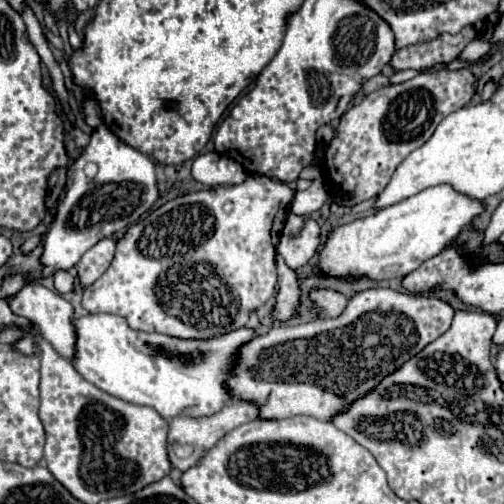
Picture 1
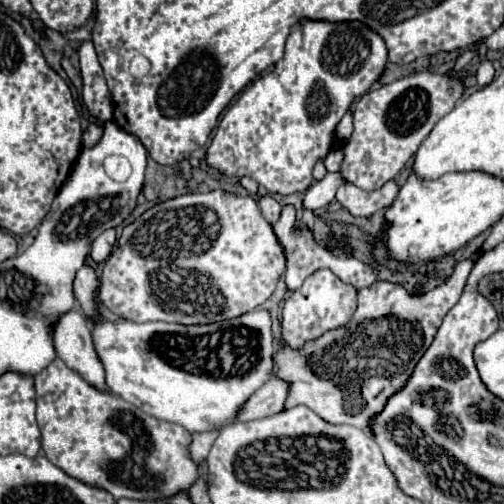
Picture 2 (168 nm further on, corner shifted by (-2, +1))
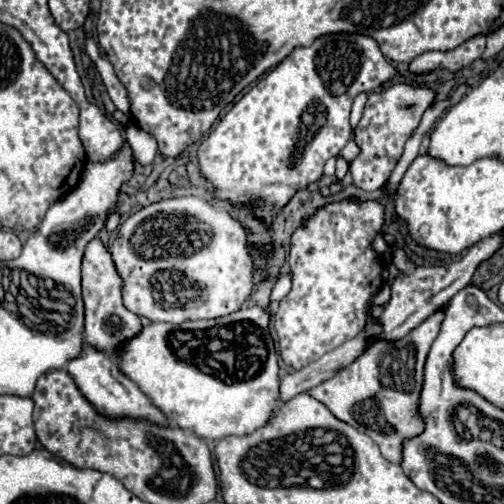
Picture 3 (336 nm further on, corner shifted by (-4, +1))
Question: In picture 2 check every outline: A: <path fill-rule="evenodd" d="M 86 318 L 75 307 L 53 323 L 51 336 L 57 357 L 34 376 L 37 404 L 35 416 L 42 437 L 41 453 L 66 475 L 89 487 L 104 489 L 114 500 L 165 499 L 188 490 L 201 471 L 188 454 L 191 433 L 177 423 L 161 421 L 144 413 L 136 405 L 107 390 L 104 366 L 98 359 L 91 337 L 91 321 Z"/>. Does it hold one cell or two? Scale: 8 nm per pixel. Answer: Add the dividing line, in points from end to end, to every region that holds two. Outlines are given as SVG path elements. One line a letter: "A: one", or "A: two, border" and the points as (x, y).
A: two, border (57, 356), (70, 368), (79, 372), (90, 383), (106, 390)

